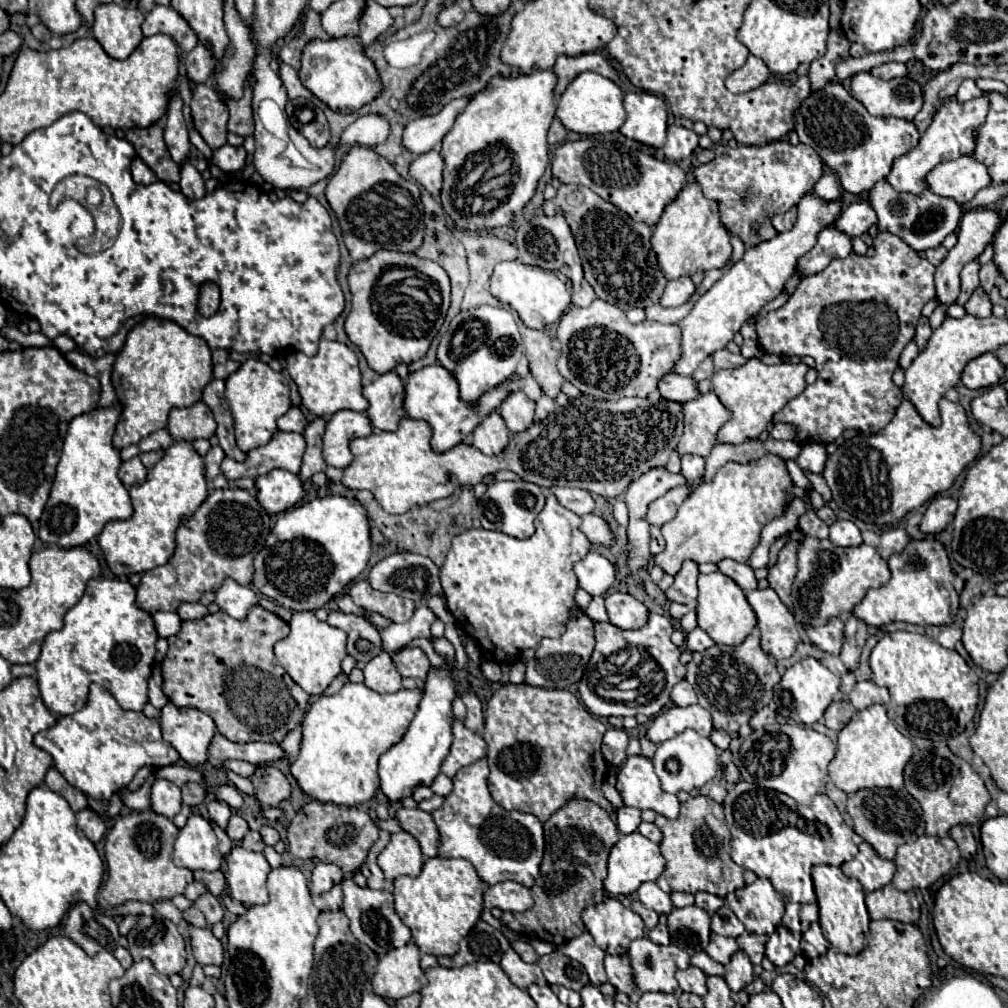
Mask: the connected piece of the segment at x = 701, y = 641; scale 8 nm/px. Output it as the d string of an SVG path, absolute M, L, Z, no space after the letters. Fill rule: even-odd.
M694 628L692 632L686 634L686 648L690 652L696 652L696 650L706 650L714 646L714 640L702 630L702 628Z

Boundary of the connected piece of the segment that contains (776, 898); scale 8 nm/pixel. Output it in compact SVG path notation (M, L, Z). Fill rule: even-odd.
M760 878L732 892L726 902L746 930L754 934L772 934L784 914L784 898L768 880Z

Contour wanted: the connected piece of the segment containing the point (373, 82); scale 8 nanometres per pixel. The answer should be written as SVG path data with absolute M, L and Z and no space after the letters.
M330 38L330 40L312 40L306 44L302 56L302 68L298 72L300 82L334 112L352 114L364 104L372 102L380 90L380 78L372 60L362 52L354 38Z

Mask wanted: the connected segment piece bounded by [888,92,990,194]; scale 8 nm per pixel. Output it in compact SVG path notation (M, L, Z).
M984 92L984 96L976 96L976 100L968 100L968 102L960 102L960 100L956 100L956 96L946 98L940 104L940 108L936 110L928 130L920 136L918 146L894 160L892 172L888 174L888 182L900 192L920 194L928 186L926 176L934 166L948 162L948 160L956 160L964 154L972 154L976 148L974 132L976 132L976 128L980 128L980 124L984 124L986 114L990 110L986 96L988 96L988 92Z

